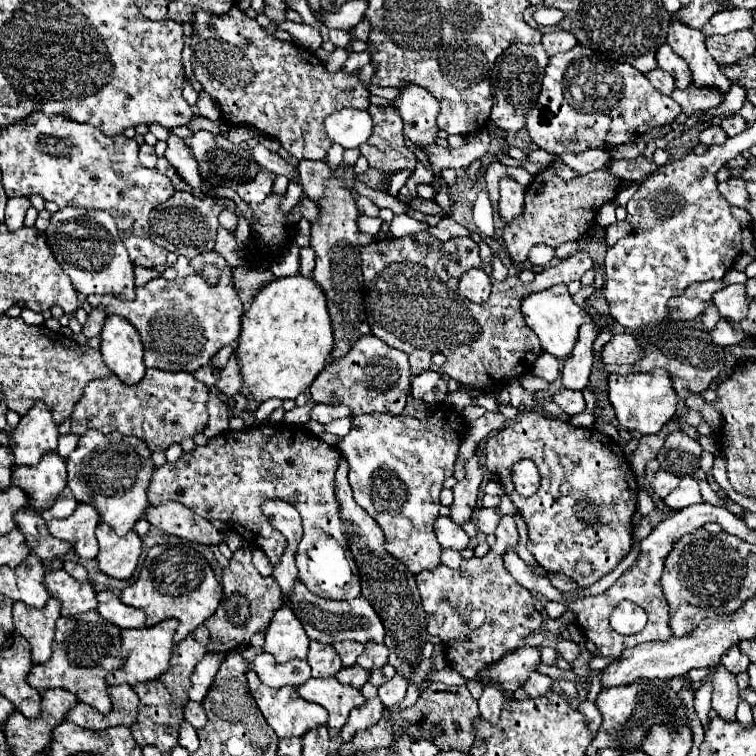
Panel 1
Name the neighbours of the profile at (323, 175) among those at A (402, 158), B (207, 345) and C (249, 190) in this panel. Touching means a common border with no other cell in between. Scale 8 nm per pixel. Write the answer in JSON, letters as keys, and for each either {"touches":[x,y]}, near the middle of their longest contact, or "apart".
{"A":"apart","B":"apart","C":"apart"}

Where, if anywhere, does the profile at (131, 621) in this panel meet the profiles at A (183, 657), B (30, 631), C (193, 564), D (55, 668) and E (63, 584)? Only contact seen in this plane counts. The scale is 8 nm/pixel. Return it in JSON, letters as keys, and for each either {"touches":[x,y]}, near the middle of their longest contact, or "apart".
{"A":"apart","B":"apart","C":{"touches":[134,607]},"D":{"touches":[108,619]},"E":{"touches":[97,599]}}

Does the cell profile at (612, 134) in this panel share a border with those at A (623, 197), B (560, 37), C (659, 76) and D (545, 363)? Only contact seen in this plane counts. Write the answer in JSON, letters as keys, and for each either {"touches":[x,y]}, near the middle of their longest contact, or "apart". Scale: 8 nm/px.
{"A":"apart","B":{"touches":[564,51]},"C":{"touches":[655,87]},"D":"apart"}

